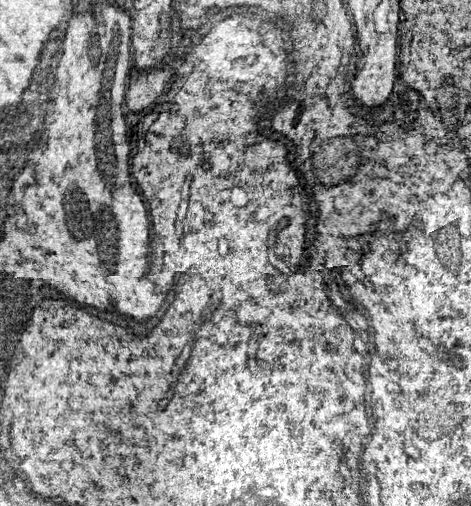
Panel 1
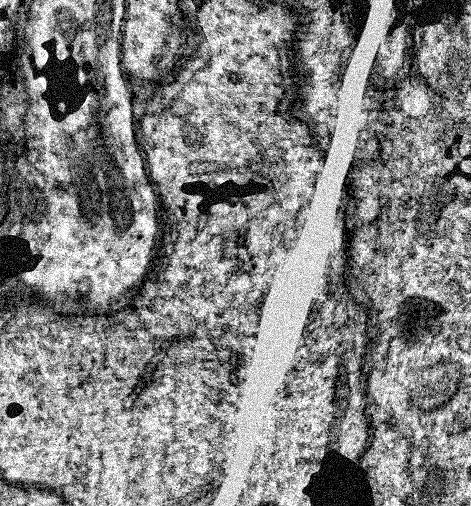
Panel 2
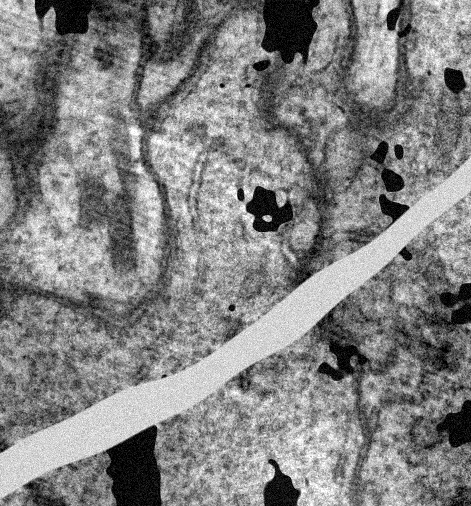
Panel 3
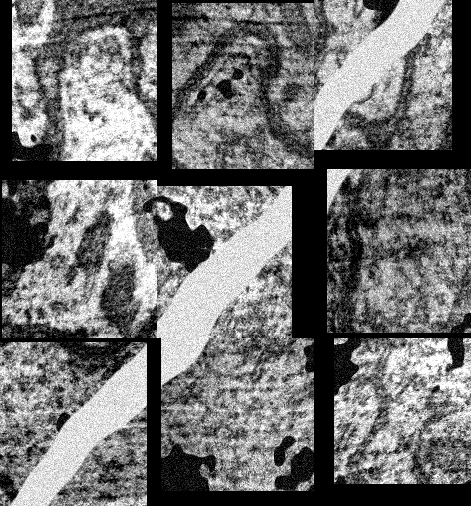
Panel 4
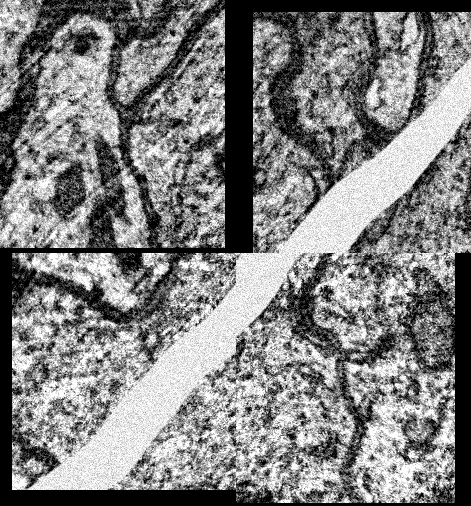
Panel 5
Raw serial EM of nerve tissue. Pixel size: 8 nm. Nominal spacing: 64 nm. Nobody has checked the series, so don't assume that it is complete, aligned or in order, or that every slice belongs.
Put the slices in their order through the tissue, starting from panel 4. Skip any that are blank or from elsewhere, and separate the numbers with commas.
4, 5, 3, 1, 2

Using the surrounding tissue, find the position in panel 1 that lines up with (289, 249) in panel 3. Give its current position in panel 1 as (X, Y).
(276, 257)

